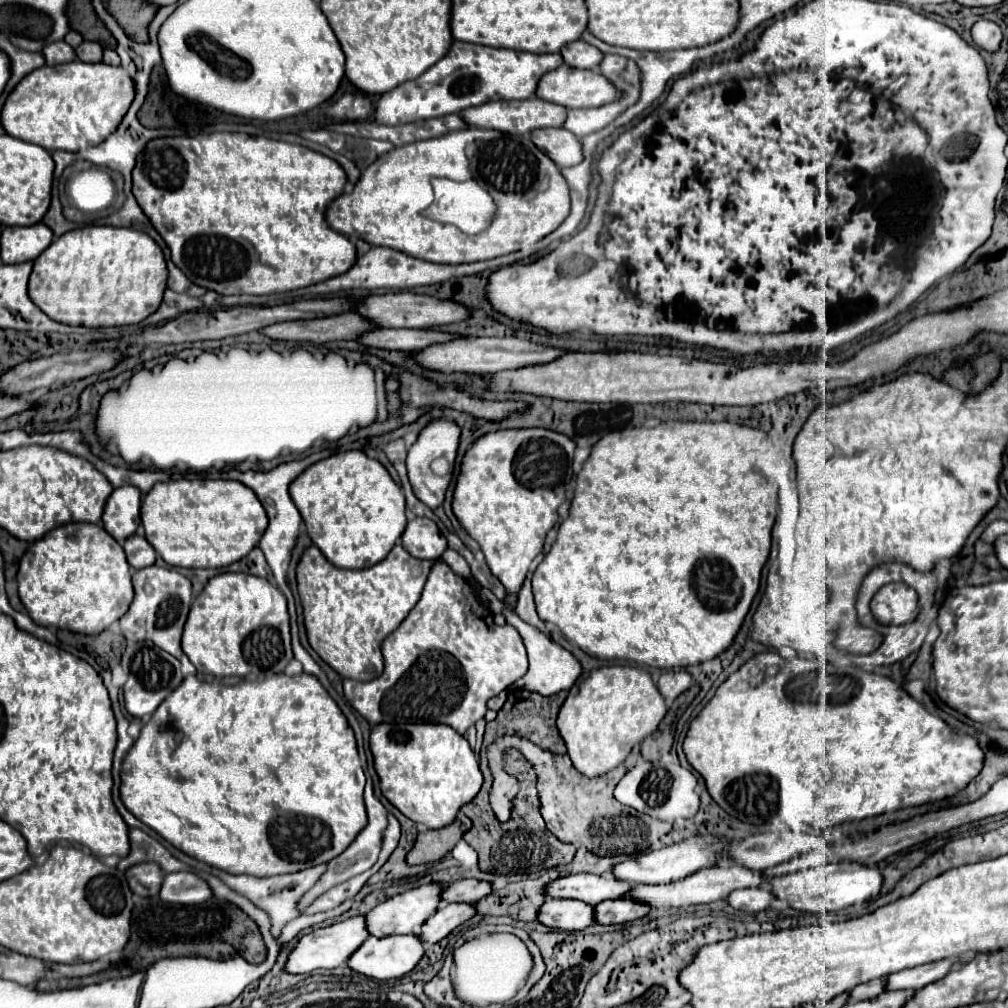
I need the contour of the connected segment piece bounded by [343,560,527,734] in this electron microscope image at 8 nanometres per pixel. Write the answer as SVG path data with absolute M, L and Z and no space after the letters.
M441 560L435 562L419 602L399 624L399 628L383 640L381 650L385 658L385 670L379 678L371 682L343 682L345 698L371 726L381 722L437 722L451 726L459 734L465 734L471 724L485 716L485 702L509 688L527 672L527 652L521 644L519 632L511 624L493 624L493 614L481 606L467 580L457 576Z

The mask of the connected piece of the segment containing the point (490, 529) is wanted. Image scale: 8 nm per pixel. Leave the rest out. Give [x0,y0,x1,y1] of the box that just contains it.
[453,428,573,596]

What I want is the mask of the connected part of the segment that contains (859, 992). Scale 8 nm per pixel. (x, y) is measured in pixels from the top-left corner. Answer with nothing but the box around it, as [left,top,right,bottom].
[851,978,885,1000]

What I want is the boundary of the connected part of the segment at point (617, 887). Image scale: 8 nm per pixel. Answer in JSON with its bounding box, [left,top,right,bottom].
[545,872,631,904]

